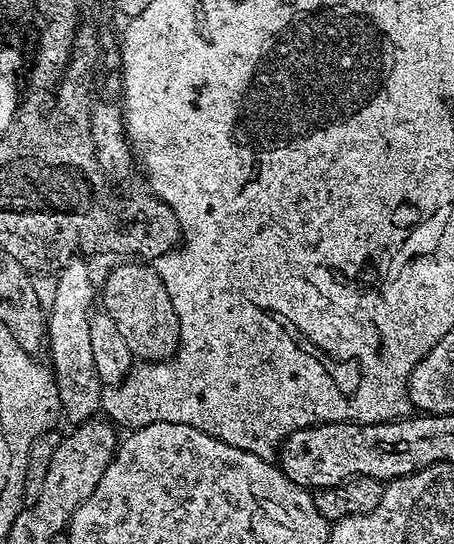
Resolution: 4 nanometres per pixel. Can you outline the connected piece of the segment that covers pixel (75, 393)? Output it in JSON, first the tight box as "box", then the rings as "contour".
{"box":[46,257,104,425],"contour":[[[74,257],[64,267],[61,267],[57,272],[55,278],[55,293],[54,301],[49,304],[48,312],[46,315],[46,345],[48,350],[50,349],[50,367],[53,372],[53,379],[58,389],[59,403],[61,412],[68,419],[69,424],[79,425],[85,420],[93,418],[102,407],[103,388],[104,384],[100,380],[100,375],[97,373],[97,367],[94,365],[94,353],[91,352],[90,344],[90,329],[89,312],[86,313],[86,309],[90,308],[94,297],[98,295],[98,291],[94,289],[92,283],[92,275],[89,267],[85,261],[80,259],[82,257]]]}

